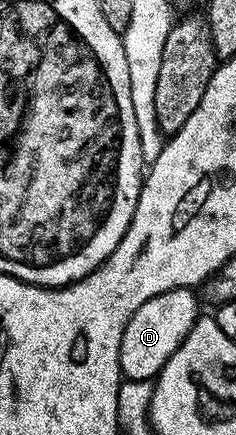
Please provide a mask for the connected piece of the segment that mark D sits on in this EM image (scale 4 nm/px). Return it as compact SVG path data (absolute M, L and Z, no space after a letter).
M175 288L166 294L158 294L150 298L150 302L142 302L138 310L134 310L134 318L126 322L126 334L122 334L122 346L120 347L120 375L124 380L152 380L159 376L160 372L170 362L174 350L182 346L186 334L194 326L197 316L201 315L202 308L196 305L197 293L190 288Z

